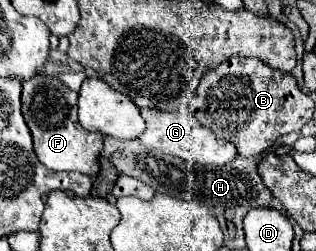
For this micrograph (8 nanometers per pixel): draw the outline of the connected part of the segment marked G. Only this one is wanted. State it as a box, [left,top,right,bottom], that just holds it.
[140,109,238,165]

